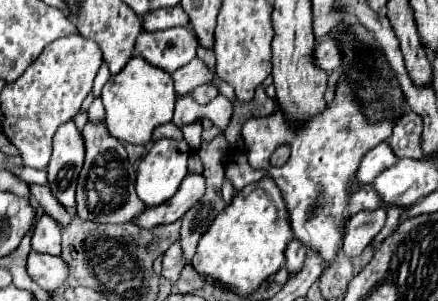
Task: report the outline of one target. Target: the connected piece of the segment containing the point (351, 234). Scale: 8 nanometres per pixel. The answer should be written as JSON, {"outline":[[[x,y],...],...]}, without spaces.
{"outline":[[[374,209],[374,211],[358,211],[356,215],[350,217],[348,225],[346,225],[346,237],[344,237],[344,245],[342,251],[348,257],[356,257],[360,255],[368,243],[382,231],[386,223],[386,209]]]}

